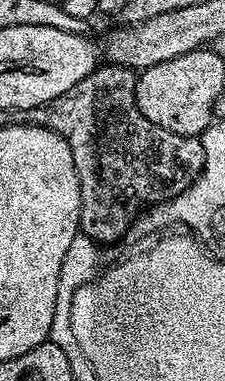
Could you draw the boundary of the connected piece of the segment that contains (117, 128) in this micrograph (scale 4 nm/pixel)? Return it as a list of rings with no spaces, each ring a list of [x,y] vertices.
[[[101,64],[92,74],[85,76],[85,80],[73,84],[69,92],[57,96],[57,100],[25,114],[26,121],[32,126],[47,126],[69,144],[77,168],[77,180],[81,184],[79,229],[100,244],[115,242],[123,233],[126,235],[144,208],[185,193],[205,164],[205,148],[198,137],[190,138],[169,132],[169,128],[157,128],[157,124],[141,116],[135,99],[136,77],[136,71],[128,70],[126,66]]]

